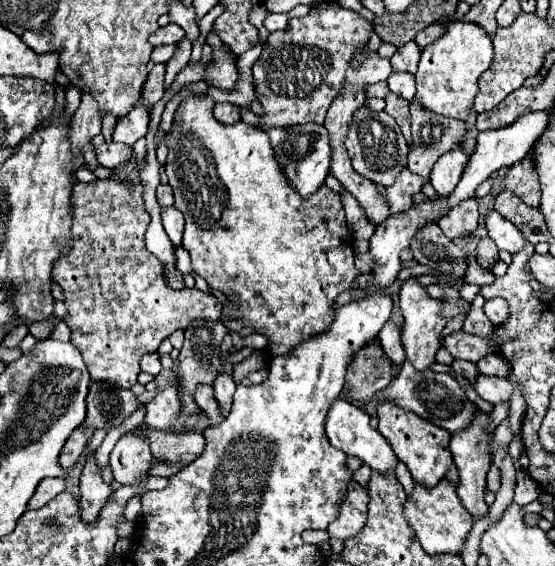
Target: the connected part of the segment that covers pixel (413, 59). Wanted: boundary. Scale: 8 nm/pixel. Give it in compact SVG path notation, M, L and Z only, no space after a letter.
M413 40L407 42L405 46L397 48L397 52L391 56L393 72L415 74L417 72L417 64L419 64L419 56L421 56L421 50L419 50L419 46Z

